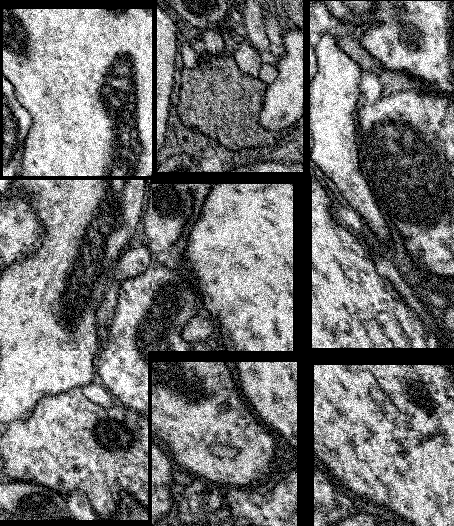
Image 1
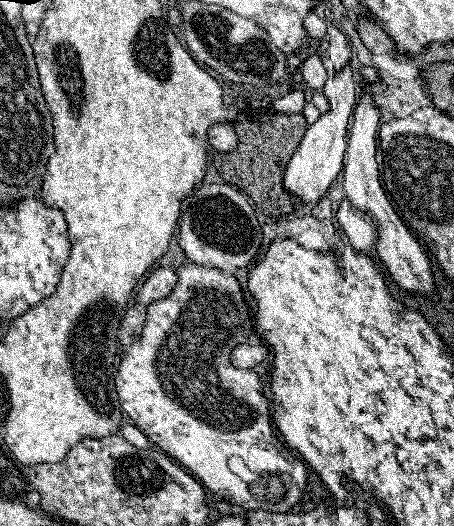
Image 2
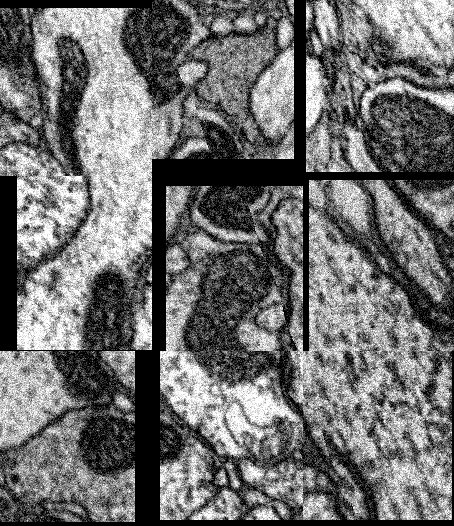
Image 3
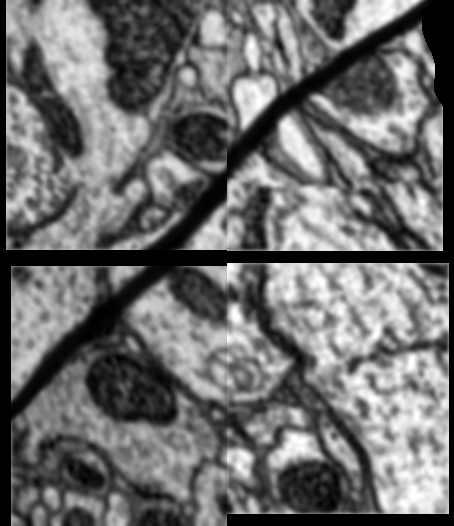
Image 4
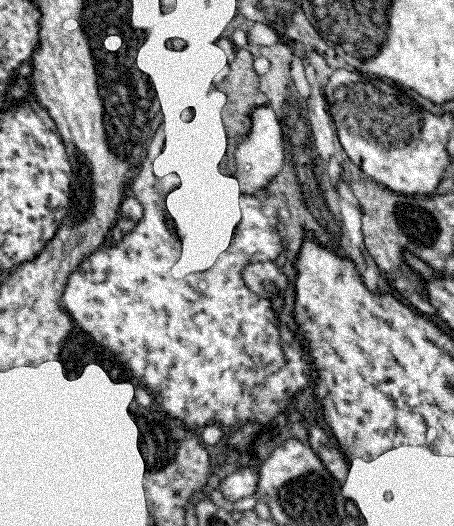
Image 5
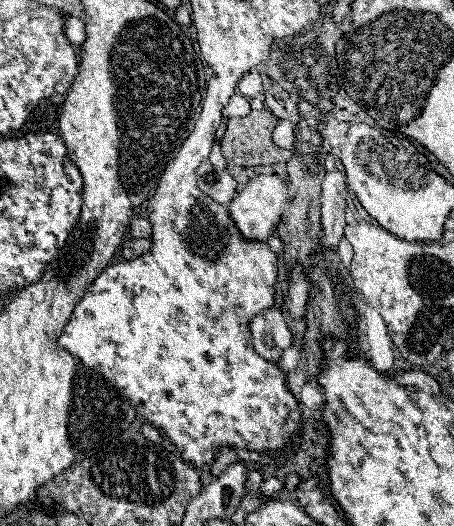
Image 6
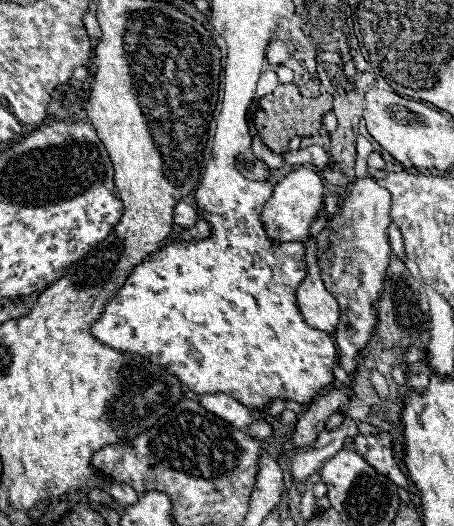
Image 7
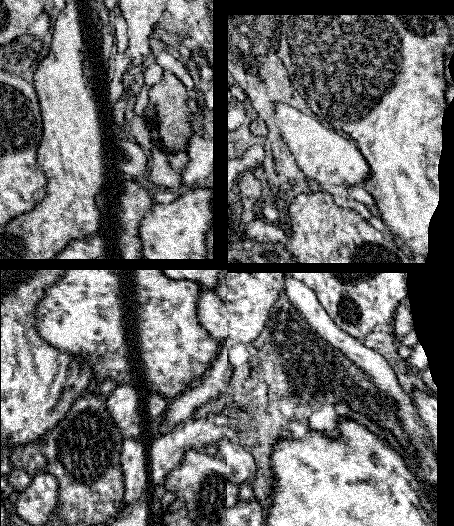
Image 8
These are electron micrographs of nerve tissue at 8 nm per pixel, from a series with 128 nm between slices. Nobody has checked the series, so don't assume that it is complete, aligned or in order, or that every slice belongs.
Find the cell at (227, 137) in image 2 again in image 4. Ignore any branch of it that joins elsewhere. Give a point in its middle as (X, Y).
(188, 76)

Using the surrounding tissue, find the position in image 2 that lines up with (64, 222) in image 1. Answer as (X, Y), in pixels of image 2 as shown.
(81, 255)

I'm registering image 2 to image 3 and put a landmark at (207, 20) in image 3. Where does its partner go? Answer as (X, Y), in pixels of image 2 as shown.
(235, 103)

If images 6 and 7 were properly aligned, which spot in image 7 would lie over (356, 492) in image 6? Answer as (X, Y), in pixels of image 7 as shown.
(414, 450)

